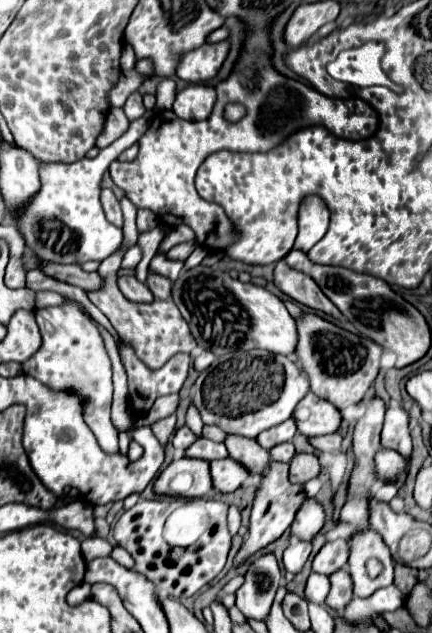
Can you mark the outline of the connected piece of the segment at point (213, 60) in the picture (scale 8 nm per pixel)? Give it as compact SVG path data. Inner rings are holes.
M217 42L217 44L203 44L197 50L187 52L187 56L183 56L183 60L177 66L178 78L192 83L213 78L221 68L227 50L229 50L227 42Z

